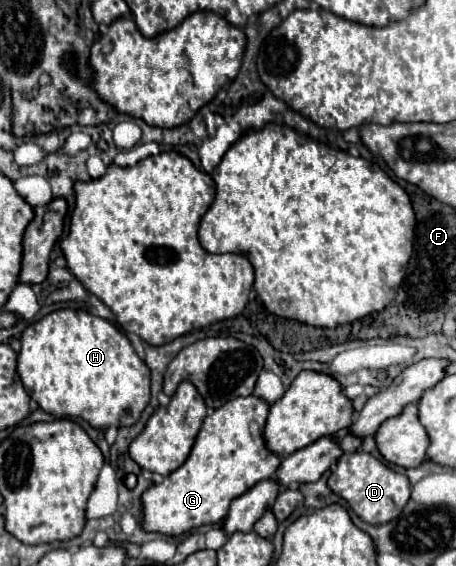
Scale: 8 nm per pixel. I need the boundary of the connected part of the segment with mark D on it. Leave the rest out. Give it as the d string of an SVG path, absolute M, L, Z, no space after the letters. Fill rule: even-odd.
M353 452L353 454L343 454L339 462L335 464L335 470L331 472L327 486L347 500L351 510L365 520L367 524L387 524L389 520L397 518L401 510L405 508L409 496L411 496L411 486L405 474L399 474L385 464L381 464L377 458L373 458L367 452Z

